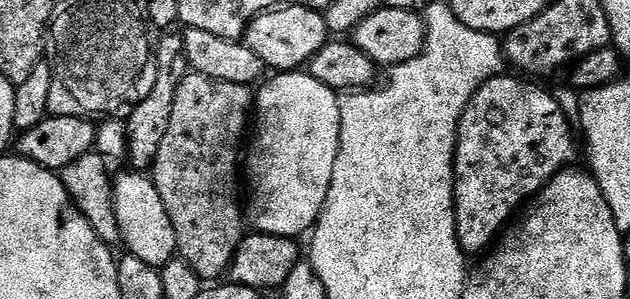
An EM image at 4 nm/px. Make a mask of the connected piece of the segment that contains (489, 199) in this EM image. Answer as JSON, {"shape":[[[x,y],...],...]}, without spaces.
{"shape":[[[505,76],[492,77],[486,85],[479,87],[479,91],[475,91],[457,128],[457,146],[453,160],[455,227],[461,250],[467,255],[481,252],[484,254],[498,240],[502,230],[510,224],[509,216],[526,204],[525,197],[536,198],[552,177],[576,162],[573,160],[577,157],[577,149],[579,153],[578,138],[577,141],[573,138],[574,126],[565,118],[556,96],[540,89],[537,86],[540,84],[532,80],[522,79],[520,76]]]}

